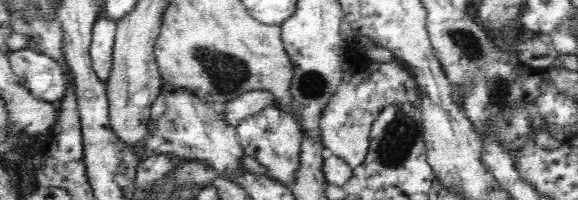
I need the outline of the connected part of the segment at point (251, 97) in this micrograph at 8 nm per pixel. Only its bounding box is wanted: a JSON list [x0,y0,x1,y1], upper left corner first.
[223,90,274,127]

